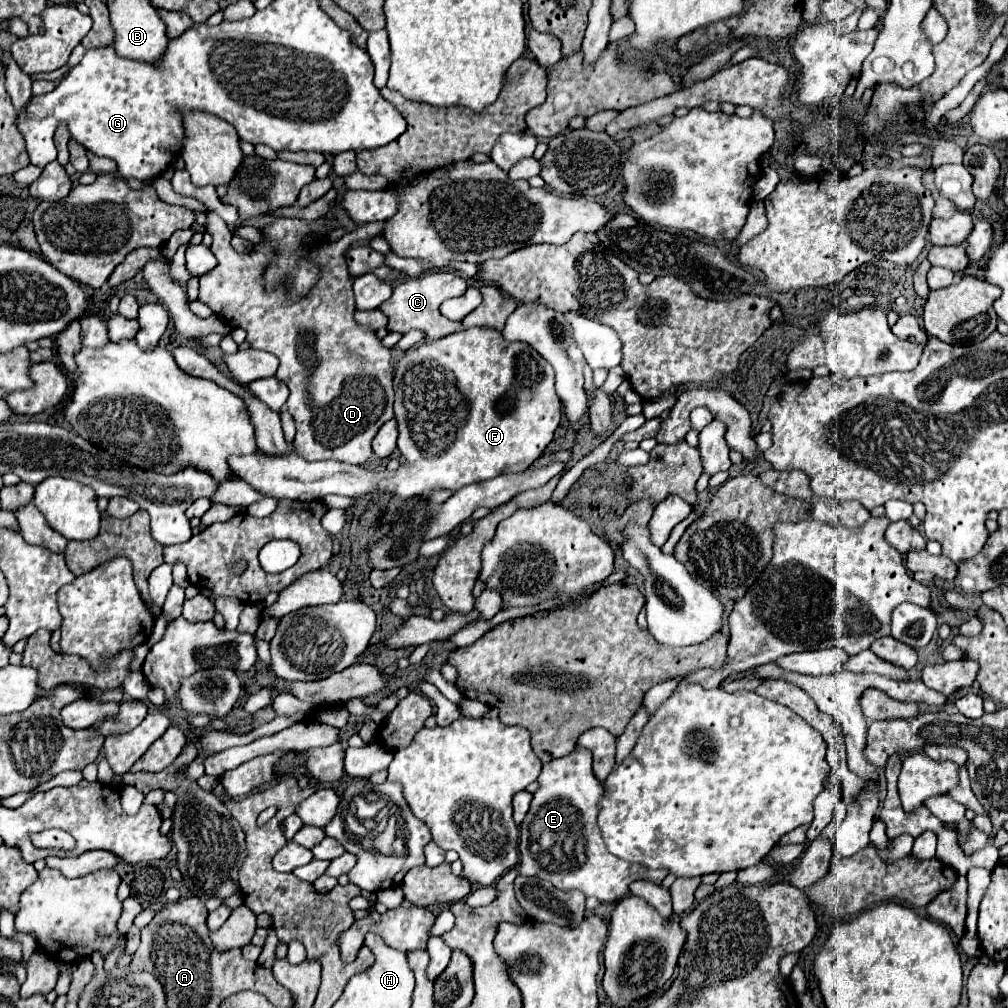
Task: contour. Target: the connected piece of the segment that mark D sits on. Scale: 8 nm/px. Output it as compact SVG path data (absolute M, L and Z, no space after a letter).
M208 212L208 232L212 234L214 242L210 250L218 258L218 266L200 278L200 302L208 304L216 316L226 320L232 328L244 328L248 334L248 342L252 348L266 350L274 354L280 360L280 368L276 372L276 378L286 382L290 396L286 402L288 412L292 414L296 422L296 438L294 446L296 452L306 460L340 460L348 464L364 464L372 454L372 438L380 430L384 422L388 422L392 414L394 404L394 390L392 390L392 374L394 368L390 366L390 350L382 346L382 342L376 338L376 332L370 326L360 326L354 320L354 292L352 282L346 266L344 252L354 242L370 240L377 237L386 222L370 222L358 226L354 232L344 234L338 242L322 242L318 248L312 248L308 252L308 258L320 267L320 279L310 290L308 296L292 302L284 290L284 282L278 282L278 288L272 292L266 292L264 286L264 270L268 268L268 262L274 254L272 248L260 248L246 254L236 252L230 246L228 228L224 226L224 220Z

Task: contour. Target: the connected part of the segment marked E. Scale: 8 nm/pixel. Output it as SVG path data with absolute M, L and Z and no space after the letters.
M578 748L568 756L544 764L538 784L540 788L534 792L530 810L518 826L520 874L538 876L560 890L576 888L586 896L596 896L600 902L618 902L628 894L628 886L634 880L652 880L656 884L664 880L666 870L650 870L644 866L636 868L606 850L596 824L602 784L592 774L592 754L588 754L588 750Z

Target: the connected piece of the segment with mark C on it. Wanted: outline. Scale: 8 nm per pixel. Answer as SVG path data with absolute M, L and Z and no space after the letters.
M438 270L438 272L426 272L422 276L416 276L412 280L404 280L400 284L394 286L392 296L380 306L380 310L388 316L388 330L390 332L402 332L406 334L412 328L418 328L422 332L426 332L426 340L436 340L436 338L444 338L452 332L462 330L460 322L452 322L448 318L444 318L438 310L438 306L452 298L452 296L460 296L464 294L468 288L466 280L452 270Z

